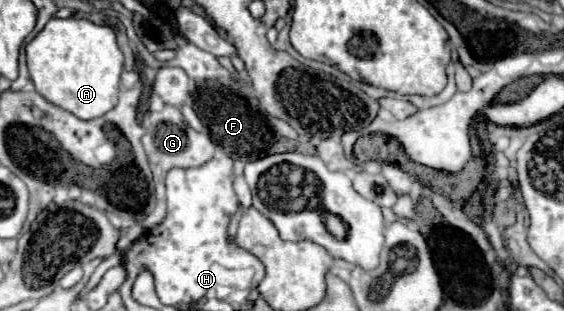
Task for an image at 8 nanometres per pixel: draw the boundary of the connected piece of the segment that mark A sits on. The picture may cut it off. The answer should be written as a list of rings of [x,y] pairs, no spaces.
[[[51,18],[25,46],[25,54],[35,90],[47,102],[83,120],[99,118],[117,104],[123,54],[115,42],[113,28],[97,26],[91,20]]]

